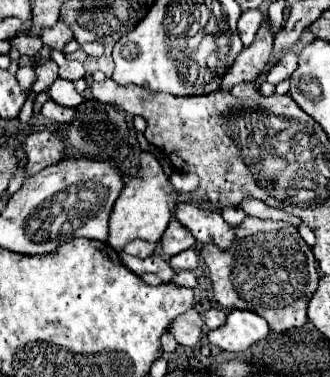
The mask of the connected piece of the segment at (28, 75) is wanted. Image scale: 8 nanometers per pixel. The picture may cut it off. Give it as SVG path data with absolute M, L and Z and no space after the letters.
M30 62L28 66L24 68L18 68L18 74L16 74L20 86L24 88L24 92L28 94L28 90L32 88L32 82L34 82L34 62Z

